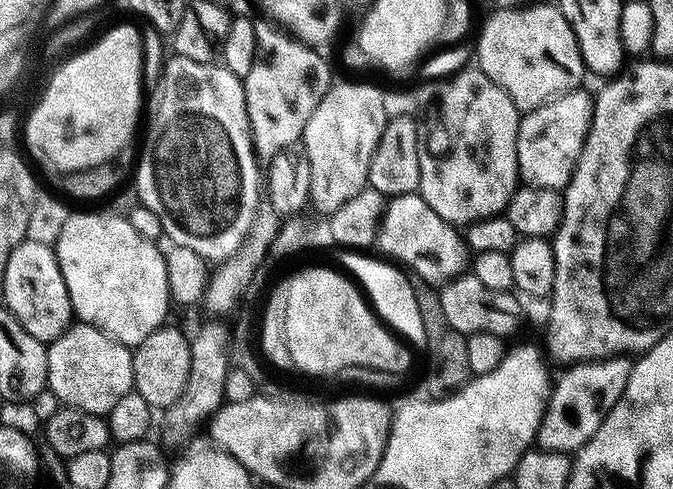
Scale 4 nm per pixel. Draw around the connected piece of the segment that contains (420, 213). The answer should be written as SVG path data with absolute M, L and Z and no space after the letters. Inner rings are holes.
M419 194L393 196L387 201L384 219L380 222L378 248L397 265L417 272L426 282L443 286L465 271L470 260L470 249L465 237L453 225L446 223Z

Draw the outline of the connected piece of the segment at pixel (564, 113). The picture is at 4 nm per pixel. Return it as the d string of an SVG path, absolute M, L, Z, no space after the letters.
M580 91L565 92L521 115L516 153L520 167L519 179L527 187L563 190L572 180L588 137L588 129L592 127L594 107L593 97Z

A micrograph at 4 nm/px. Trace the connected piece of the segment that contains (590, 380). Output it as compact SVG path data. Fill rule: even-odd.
M617 356L606 360L593 360L583 364L565 367L560 381L553 383L547 404L544 405L544 416L536 431L535 443L546 452L575 454L580 447L602 426L606 414L622 398L626 382L632 373L633 361L627 356Z

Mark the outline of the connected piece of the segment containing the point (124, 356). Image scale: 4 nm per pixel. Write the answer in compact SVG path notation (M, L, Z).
M83 322L73 323L68 329L47 345L48 350L48 387L57 396L61 405L78 410L86 410L90 414L98 414L107 417L118 398L122 398L127 392L133 391L132 382L132 354L133 349L127 344L119 344L114 338L110 338L102 330L98 330L93 324Z

